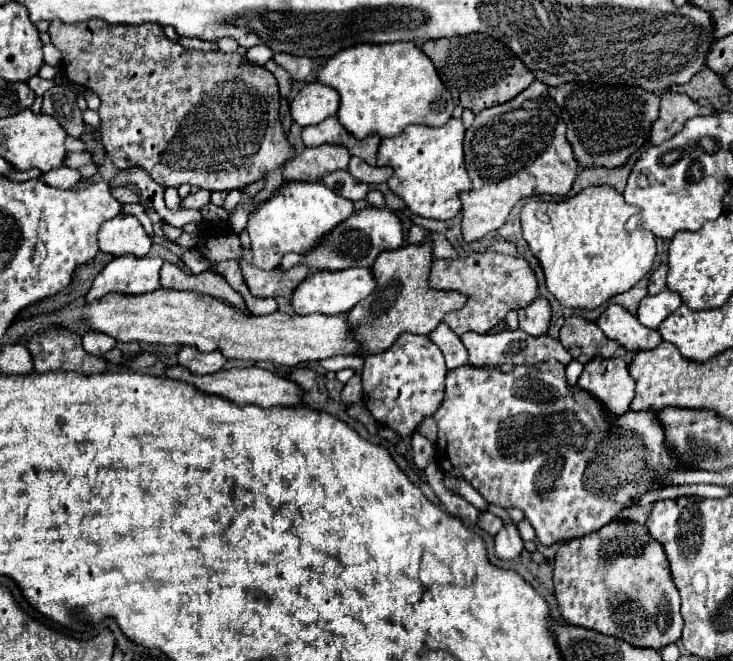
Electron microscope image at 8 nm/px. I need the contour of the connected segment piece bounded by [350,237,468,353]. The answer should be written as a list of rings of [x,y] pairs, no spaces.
[[[430,237],[418,245],[404,245],[394,251],[382,251],[374,261],[372,273],[378,277],[378,289],[350,311],[350,321],[354,321],[354,329],[358,329],[358,337],[366,341],[366,349],[370,349],[370,353],[388,349],[402,333],[428,335],[436,329],[446,313],[466,305],[468,297],[464,293],[430,287],[432,261],[434,255]]]

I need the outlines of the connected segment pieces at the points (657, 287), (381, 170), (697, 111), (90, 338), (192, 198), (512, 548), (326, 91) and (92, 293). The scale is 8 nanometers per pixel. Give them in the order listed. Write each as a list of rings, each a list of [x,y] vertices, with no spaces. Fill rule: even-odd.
[[[660,265],[652,275],[650,275],[650,283],[648,283],[648,293],[656,295],[660,291],[666,289],[666,273],[668,273],[668,265]]]
[[[352,157],[352,159],[350,159],[348,171],[352,173],[354,179],[364,181],[364,183],[370,183],[370,185],[384,183],[384,181],[388,181],[388,179],[392,177],[392,173],[394,173],[392,167],[372,167],[372,165],[368,165],[366,161],[362,161],[360,157]]]
[[[664,93],[660,97],[660,117],[654,121],[650,129],[652,145],[660,145],[662,141],[674,137],[674,133],[678,133],[678,129],[682,129],[682,125],[690,117],[706,115],[706,113],[714,113],[714,109],[698,105],[688,95]]]
[[[86,331],[82,335],[82,345],[86,349],[86,353],[90,355],[98,355],[104,357],[108,351],[112,351],[116,347],[116,341],[112,337],[106,337],[104,333],[94,333],[94,331]]]
[[[196,191],[196,193],[190,193],[186,199],[182,199],[182,207],[184,209],[200,209],[204,205],[210,203],[210,191]]]
[[[506,525],[496,533],[496,555],[500,559],[516,559],[524,551],[524,539],[514,525]]]
[[[312,81],[298,91],[294,101],[290,103],[290,113],[298,125],[306,127],[316,125],[330,115],[336,115],[338,105],[340,105],[338,91],[318,81]]]
[[[116,257],[96,275],[92,289],[86,293],[86,301],[90,303],[106,293],[140,295],[156,291],[160,287],[162,263],[164,261],[160,257]]]

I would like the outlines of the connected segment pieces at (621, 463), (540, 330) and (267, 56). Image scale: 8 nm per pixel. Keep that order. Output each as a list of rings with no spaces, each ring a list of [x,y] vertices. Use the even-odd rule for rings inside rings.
[[[554,359],[552,361],[544,361],[540,365],[534,365],[534,367],[526,367],[526,365],[514,367],[512,371],[464,365],[464,367],[458,367],[454,371],[448,371],[446,387],[444,387],[444,399],[442,399],[440,407],[436,409],[436,413],[432,415],[436,425],[438,425],[436,461],[446,473],[452,473],[454,477],[458,475],[458,477],[466,479],[488,503],[494,503],[498,507],[518,507],[518,509],[522,509],[526,519],[532,523],[532,527],[536,531],[536,539],[542,545],[554,545],[558,541],[568,541],[568,539],[576,539],[576,537],[588,535],[588,533],[598,531],[600,527],[616,521],[620,517],[620,513],[632,509],[644,493],[664,489],[664,485],[660,483],[660,479],[664,475],[680,471],[680,469],[688,469],[688,467],[680,465],[678,457],[666,445],[664,429],[662,429],[662,425],[658,421],[658,411],[656,409],[648,409],[648,411],[642,411],[642,413],[628,411],[626,415],[624,417],[612,417],[608,413],[608,409],[592,393],[580,389],[578,385],[570,385],[566,381],[566,375],[564,375],[564,365],[554,361]]]
[[[536,297],[530,305],[518,309],[520,329],[528,335],[544,335],[550,325],[550,303],[544,297]]]
[[[254,45],[246,51],[246,59],[254,65],[264,65],[266,61],[272,59],[272,51],[266,45]]]

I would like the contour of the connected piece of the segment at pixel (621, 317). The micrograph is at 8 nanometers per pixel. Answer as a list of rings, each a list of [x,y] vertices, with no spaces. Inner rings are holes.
[[[608,305],[608,309],[598,317],[596,325],[604,331],[606,337],[632,351],[654,349],[662,341],[658,331],[644,327],[632,313],[628,313],[620,305]]]

